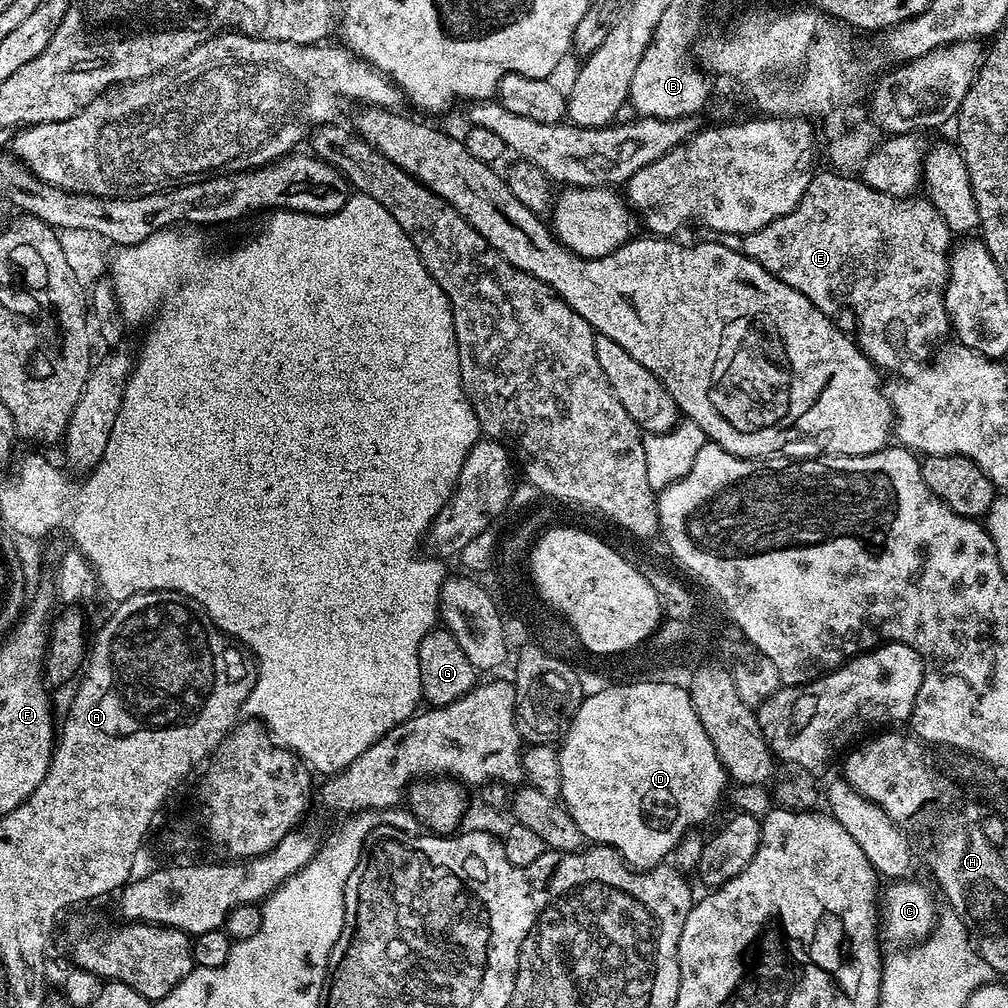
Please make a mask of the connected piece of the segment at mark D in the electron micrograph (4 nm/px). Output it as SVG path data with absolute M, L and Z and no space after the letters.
M664 678L655 685L636 685L633 688L617 686L593 696L584 696L559 741L557 756L560 771L559 799L568 809L570 818L578 822L578 830L582 830L585 841L593 845L605 844L608 848L612 848L633 870L647 870L665 863L671 857L674 846L678 846L678 842L685 834L693 831L697 826L704 826L700 824L706 823L715 814L716 807L719 806L720 799L725 799L726 789L730 784L730 777L714 750L714 742L710 742L706 730L702 730L702 722L698 722L698 714L694 710L687 687L679 688L676 684L668 684L668 680Z

